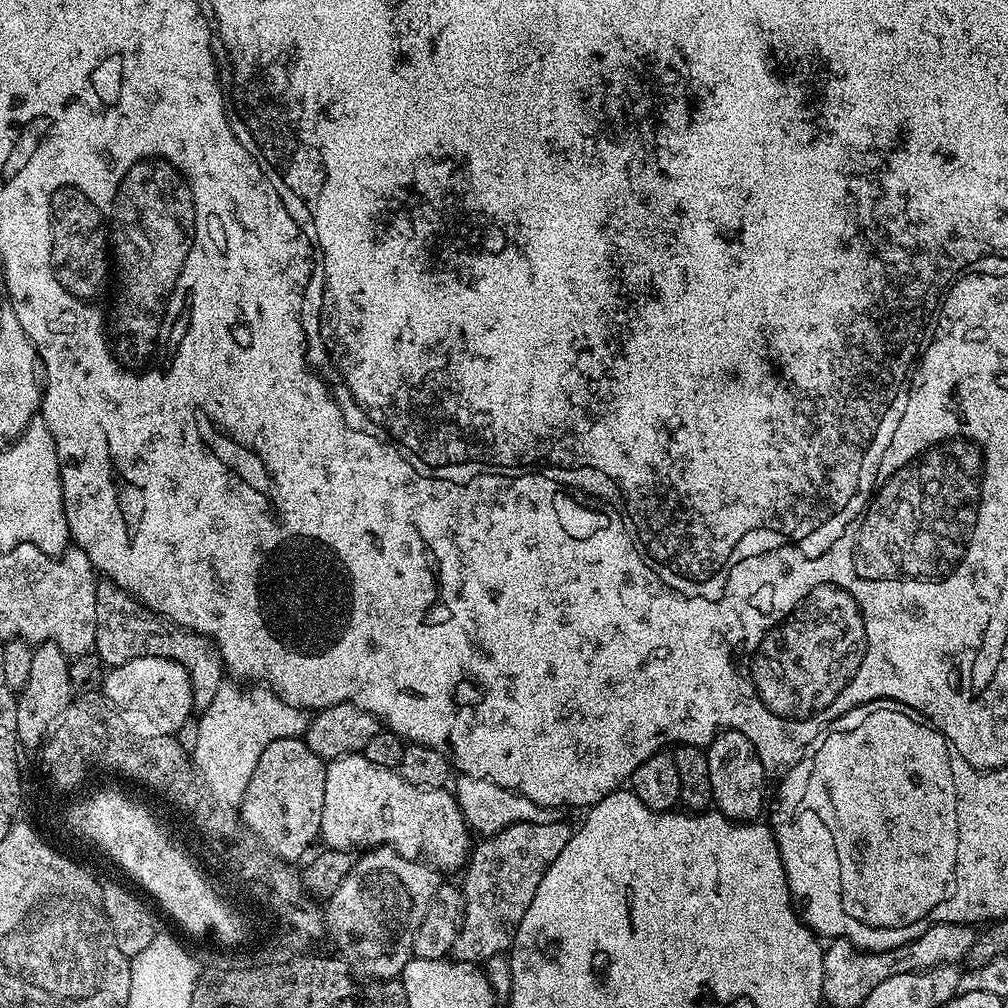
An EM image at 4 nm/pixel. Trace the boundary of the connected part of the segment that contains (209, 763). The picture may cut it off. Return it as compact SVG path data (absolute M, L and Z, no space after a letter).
M226 682L218 686L214 702L199 713L196 724L196 745L190 748L191 762L199 779L212 796L222 805L236 806L250 786L254 766L262 758L262 750L270 742L282 738L300 738L308 729L309 713L303 708L295 708L284 703L275 692L264 686L248 686L243 692L236 682Z

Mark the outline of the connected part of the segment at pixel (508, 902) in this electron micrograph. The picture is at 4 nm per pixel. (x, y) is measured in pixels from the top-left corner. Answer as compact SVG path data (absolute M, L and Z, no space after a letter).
M522 822L512 824L491 839L481 839L471 849L470 859L462 872L464 875L464 884L462 883L464 921L460 924L460 933L454 947L454 956L457 961L480 964L511 949L516 937L516 927L522 922L522 914L530 910L530 902L534 902L534 890L538 890L538 882L542 882L542 874L546 874L550 862L554 862L554 858L562 854L562 846L566 846L573 831L573 825L559 824L559 822L550 824Z

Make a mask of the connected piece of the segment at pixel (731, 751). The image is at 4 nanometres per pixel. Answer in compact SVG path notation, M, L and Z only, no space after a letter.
M721 730L706 748L710 766L712 803L730 820L752 822L764 808L764 780L766 773L750 738L741 732Z

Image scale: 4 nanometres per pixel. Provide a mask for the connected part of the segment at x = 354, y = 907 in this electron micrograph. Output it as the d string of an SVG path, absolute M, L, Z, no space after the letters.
M377 846L367 854L356 856L356 864L346 874L346 878L342 878L342 886L338 886L338 890L327 897L328 913L324 916L333 942L340 947L339 955L353 976L364 982L394 980L399 977L408 960L413 958L414 934L441 886L441 881L436 880L436 876L437 869L431 864L419 859L408 860L387 846Z

